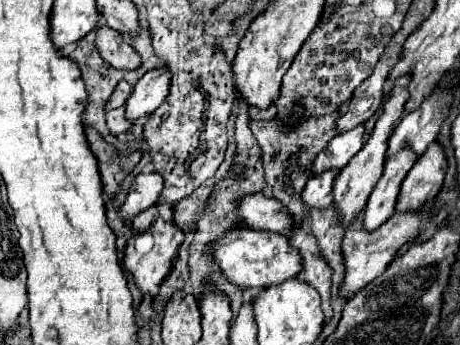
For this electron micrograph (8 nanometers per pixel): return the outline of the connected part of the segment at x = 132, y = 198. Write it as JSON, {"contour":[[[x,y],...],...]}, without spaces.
{"contour":[[[139,173],[133,179],[133,185],[125,197],[125,203],[119,207],[123,221],[133,221],[135,215],[153,207],[163,189],[163,179],[157,173]]]}

